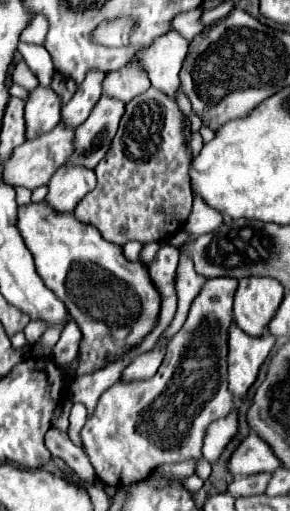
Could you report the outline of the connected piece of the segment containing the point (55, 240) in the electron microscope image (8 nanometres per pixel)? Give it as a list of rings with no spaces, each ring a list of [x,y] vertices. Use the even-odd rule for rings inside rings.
[[[39,201],[39,203],[27,203],[25,207],[19,207],[17,229],[35,259],[39,277],[65,303],[69,315],[81,327],[83,339],[79,345],[81,357],[79,357],[77,377],[105,367],[107,357],[121,353],[125,347],[139,345],[153,331],[159,319],[161,301],[159,301],[157,289],[151,283],[149,273],[141,263],[129,263],[123,257],[121,247],[107,243],[93,225],[85,225],[77,221],[73,215],[57,215],[57,211],[49,211],[49,205],[45,201]]]

